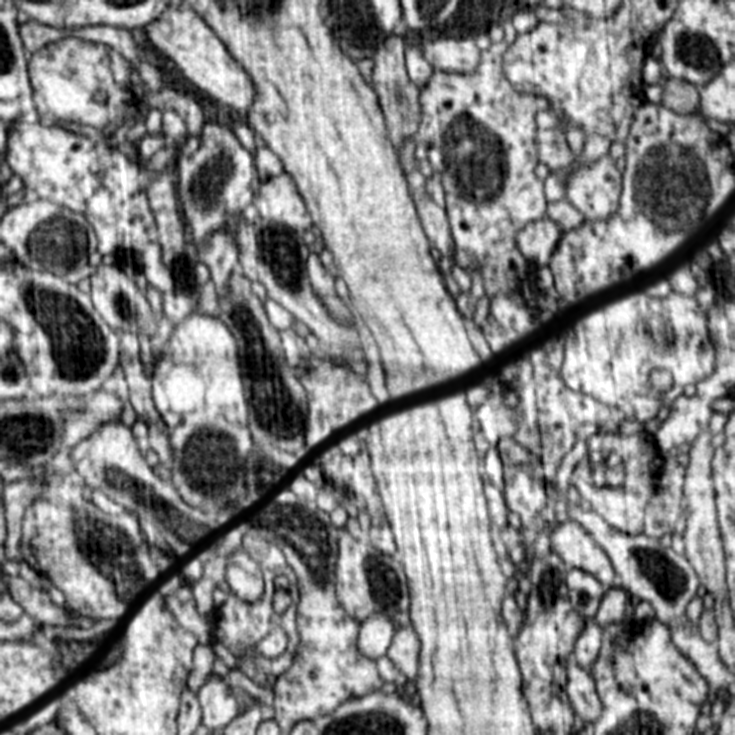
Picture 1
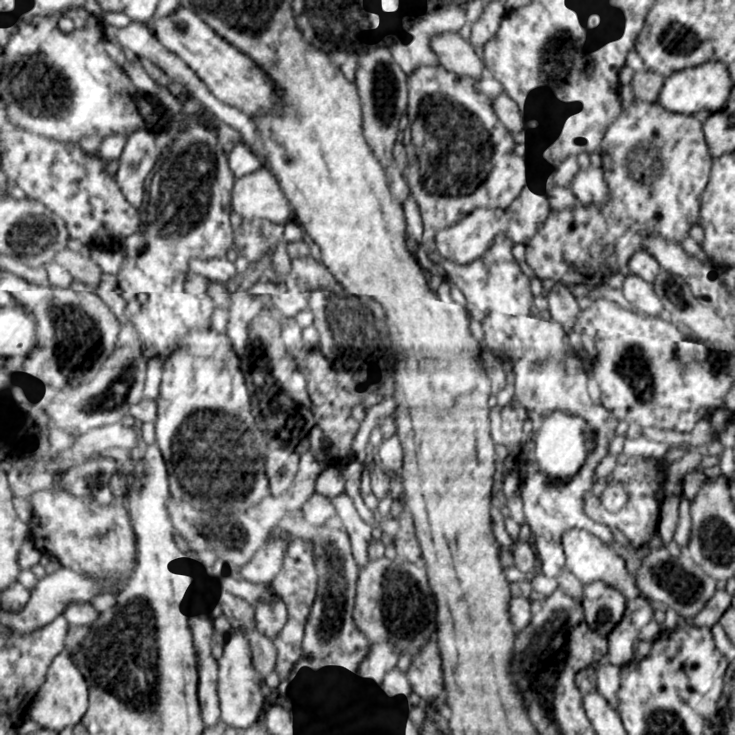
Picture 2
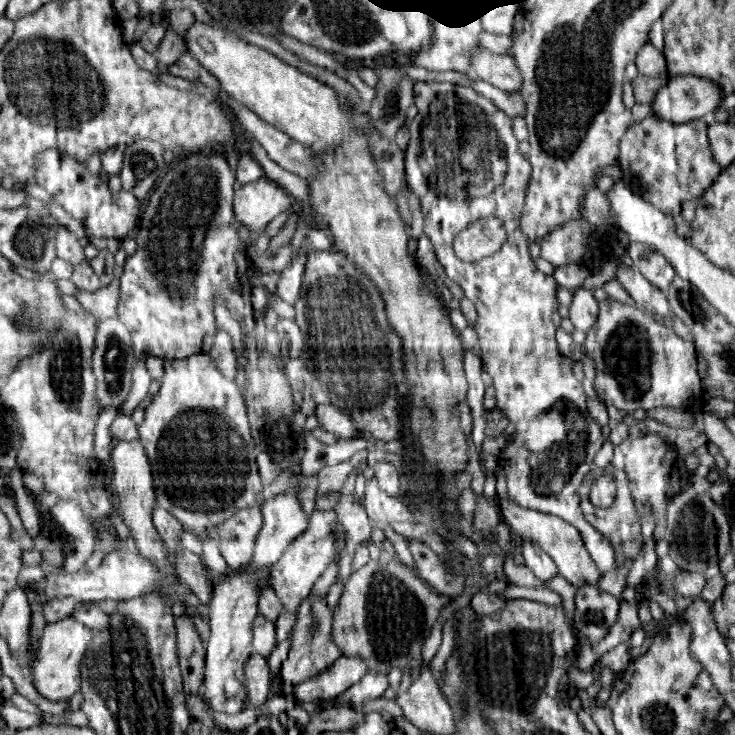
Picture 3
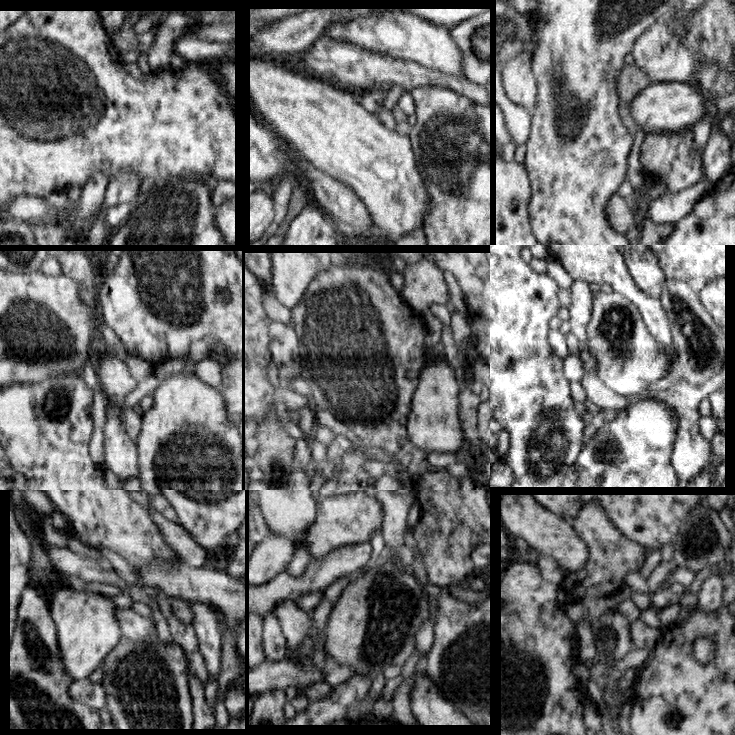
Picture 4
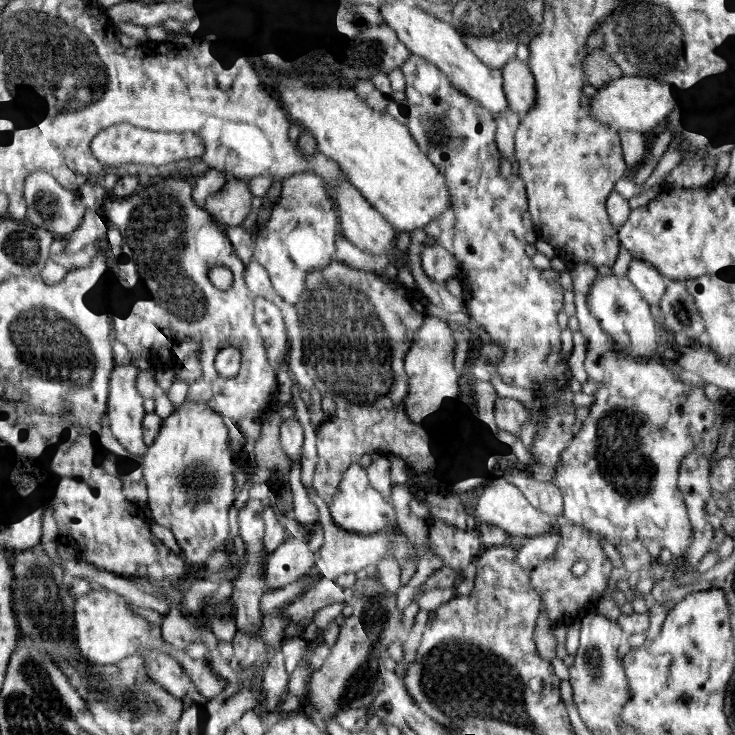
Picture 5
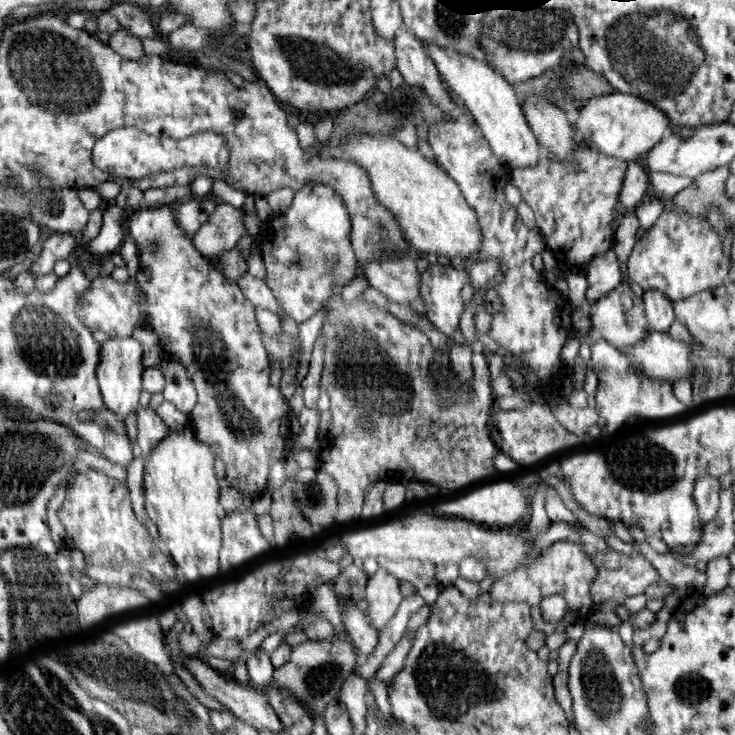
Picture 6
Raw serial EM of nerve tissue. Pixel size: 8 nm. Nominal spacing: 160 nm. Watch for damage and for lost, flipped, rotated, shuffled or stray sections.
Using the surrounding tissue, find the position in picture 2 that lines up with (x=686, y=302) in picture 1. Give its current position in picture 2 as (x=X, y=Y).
(x=689, y=323)

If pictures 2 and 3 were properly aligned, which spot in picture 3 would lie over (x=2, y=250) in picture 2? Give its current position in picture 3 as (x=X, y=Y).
(x=14, y=251)

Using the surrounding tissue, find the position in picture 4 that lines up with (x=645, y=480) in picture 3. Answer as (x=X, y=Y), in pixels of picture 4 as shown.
(x=635, y=477)

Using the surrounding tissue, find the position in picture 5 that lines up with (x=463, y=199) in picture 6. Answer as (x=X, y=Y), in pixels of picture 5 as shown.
(x=454, y=180)

